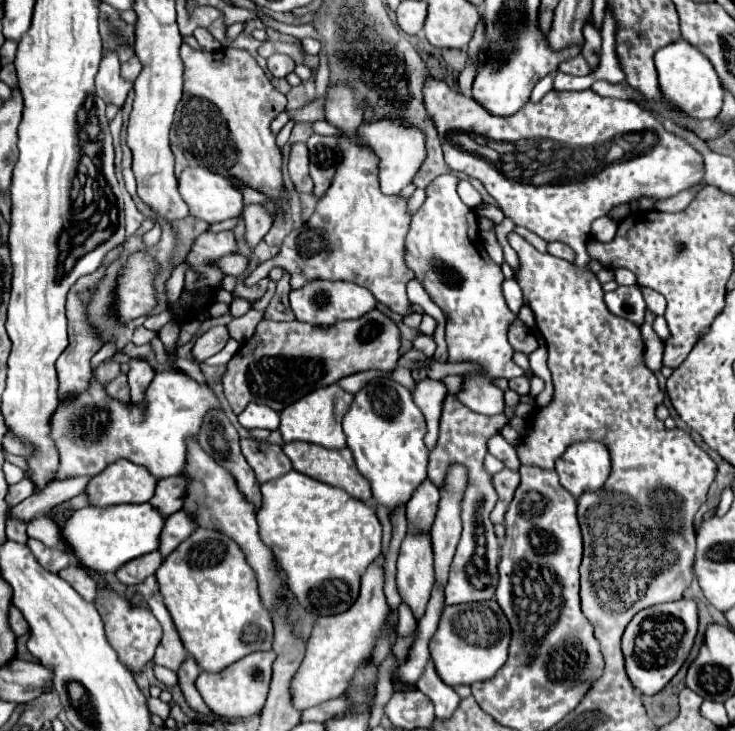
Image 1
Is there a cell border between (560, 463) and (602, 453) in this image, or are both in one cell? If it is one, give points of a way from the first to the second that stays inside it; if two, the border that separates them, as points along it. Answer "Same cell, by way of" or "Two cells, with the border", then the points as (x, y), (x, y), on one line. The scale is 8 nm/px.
Same cell, by way of (577, 467), (588, 453)

